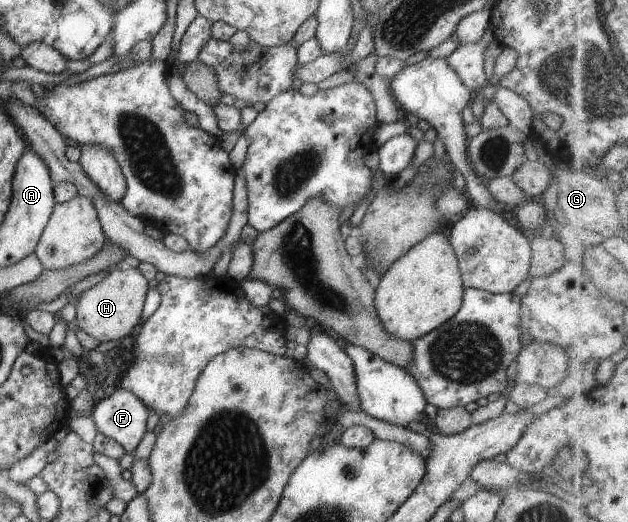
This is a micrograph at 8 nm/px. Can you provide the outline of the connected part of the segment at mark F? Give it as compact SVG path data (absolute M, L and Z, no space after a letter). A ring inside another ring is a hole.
M118 388L109 396L96 399L88 414L98 433L115 440L130 453L146 430L146 410L144 403L134 394Z

